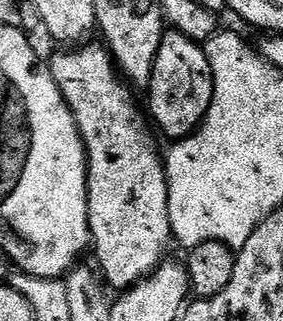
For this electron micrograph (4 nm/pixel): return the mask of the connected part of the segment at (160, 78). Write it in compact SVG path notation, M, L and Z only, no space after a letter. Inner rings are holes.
M166 30L165 36L161 38L159 53L155 57L155 69L147 94L147 111L156 130L161 130L169 141L188 139L205 120L207 109L211 109L213 70L205 56L204 46L183 33Z

